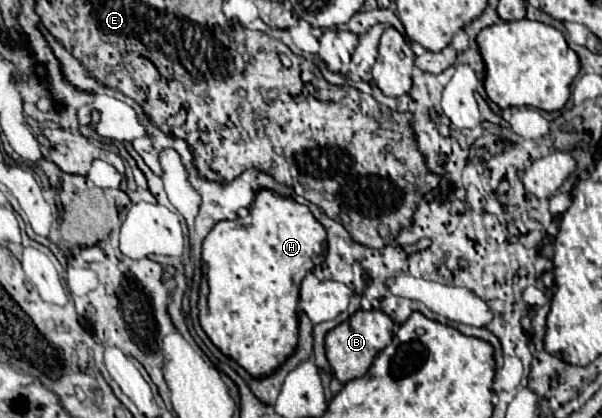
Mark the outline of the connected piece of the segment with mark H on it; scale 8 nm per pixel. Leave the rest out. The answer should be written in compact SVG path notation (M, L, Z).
M257 190L255 192L255 202L249 208L249 214L245 218L235 218L235 220L221 220L219 224L213 226L213 230L207 234L207 238L203 240L203 260L207 262L207 282L209 282L209 296L207 296L207 306L205 312L199 314L199 322L203 326L203 330L207 332L207 336L211 338L211 342L227 356L231 356L233 360L237 360L251 376L261 378L263 374L271 374L279 368L279 364L295 352L295 342L297 342L297 300L299 300L299 286L301 280L305 278L307 272L311 272L317 264L321 264L325 260L325 250L327 250L327 230L325 226L311 214L311 210L299 202L295 202L291 196L281 196L273 190Z

